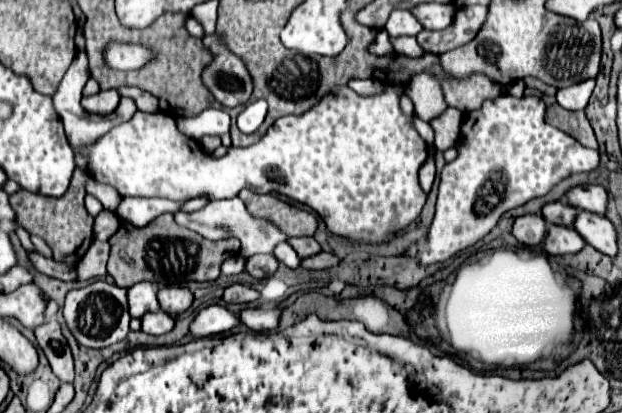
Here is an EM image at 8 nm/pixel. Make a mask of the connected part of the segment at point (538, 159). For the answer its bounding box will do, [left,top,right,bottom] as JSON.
[419,95,599,265]

